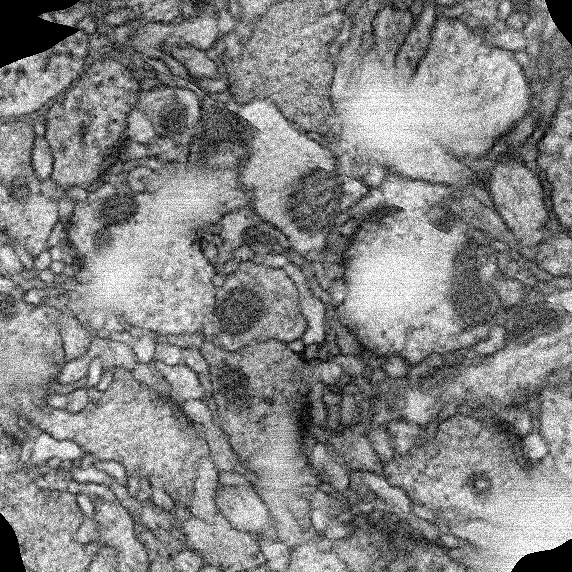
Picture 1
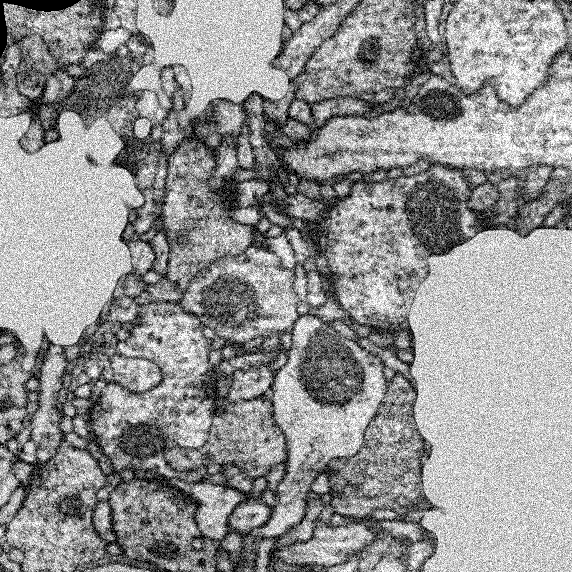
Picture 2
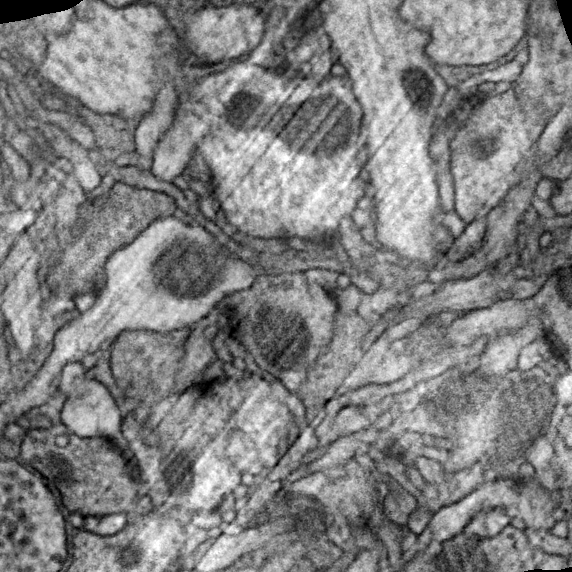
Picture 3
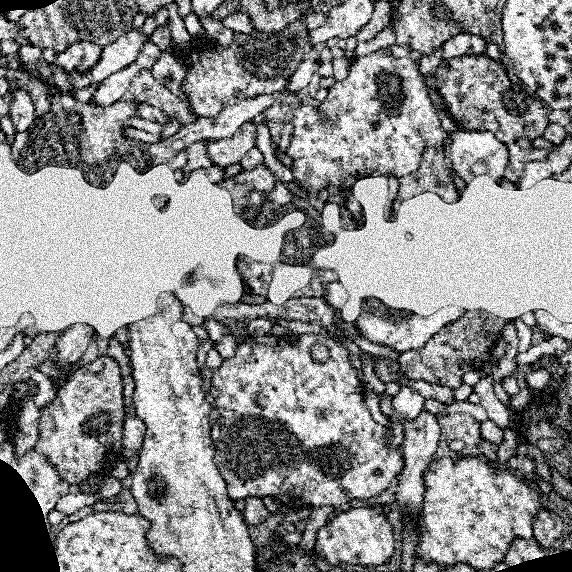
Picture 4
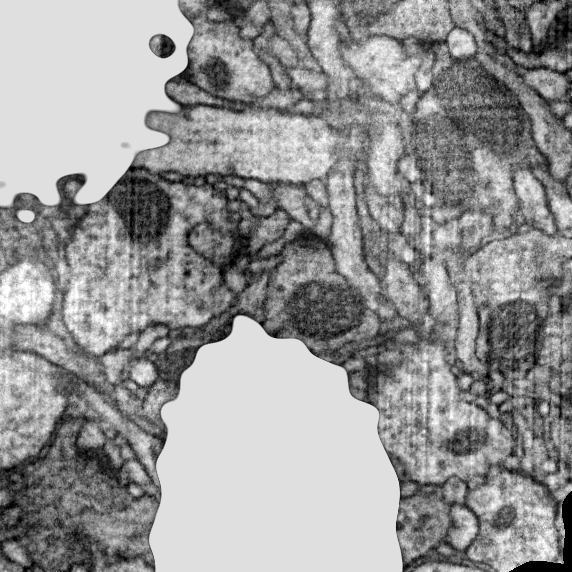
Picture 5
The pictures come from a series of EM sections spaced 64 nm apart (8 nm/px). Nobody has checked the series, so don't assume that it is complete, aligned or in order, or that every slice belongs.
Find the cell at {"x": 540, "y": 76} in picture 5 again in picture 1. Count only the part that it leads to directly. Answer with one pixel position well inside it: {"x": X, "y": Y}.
{"x": 187, "y": 562}

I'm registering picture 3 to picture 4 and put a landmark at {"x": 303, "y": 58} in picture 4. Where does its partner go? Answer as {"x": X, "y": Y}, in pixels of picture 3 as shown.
{"x": 265, "y": 514}

